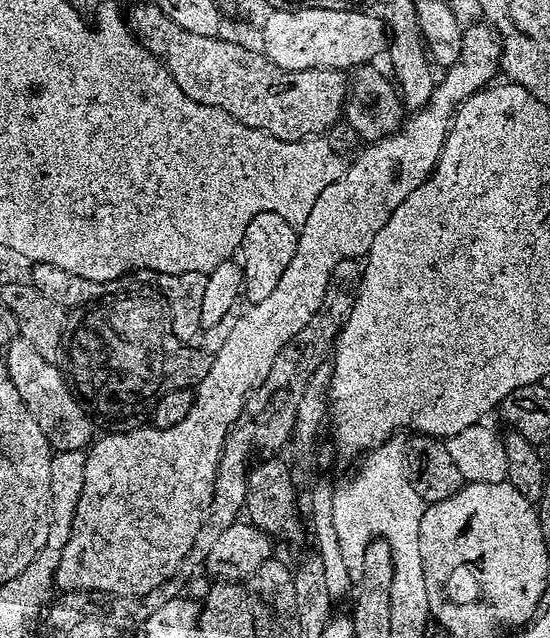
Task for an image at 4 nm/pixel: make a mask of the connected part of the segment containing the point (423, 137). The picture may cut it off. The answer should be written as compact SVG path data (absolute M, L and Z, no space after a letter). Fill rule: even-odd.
M485 23L470 26L467 24L462 31L460 59L455 65L449 66L443 72L446 74L443 75L442 82L438 86L435 84L429 90L429 97L425 108L411 112L406 120L402 122L402 126L400 126L398 132L392 134L392 136L381 137L379 141L369 142L365 146L366 150L363 148L353 158L355 161L353 162L351 160L347 164L346 172L340 175L340 179L336 179L336 183L330 184L321 193L320 199L316 199L316 204L313 205L311 213L308 214L308 219L304 219L301 229L298 230L296 255L292 255L292 263L288 263L284 275L280 275L280 284L265 299L260 299L260 303L256 303L255 305L247 304L245 306L246 309L243 308L239 312L235 329L228 334L228 340L224 343L224 347L220 347L220 351L213 354L208 375L204 375L204 379L196 386L194 402L188 411L188 415L184 415L184 419L180 419L180 423L176 423L167 429L145 427L143 429L133 429L127 433L107 432L105 435L99 436L89 446L88 452L86 453L86 462L84 463L84 485L80 491L80 499L76 503L76 515L72 523L72 531L68 535L68 543L64 543L64 553L60 555L60 563L56 567L56 575L54 576L54 584L59 590L65 591L66 593L77 593L91 589L94 593L123 593L126 599L133 599L148 594L153 588L160 587L161 584L177 574L182 560L189 555L189 549L192 548L192 541L196 538L196 531L199 530L200 525L207 516L208 502L214 497L214 482L218 480L218 464L222 458L224 439L230 434L230 426L234 425L236 419L241 415L242 408L246 405L247 397L268 379L268 371L272 371L272 363L276 363L276 355L280 351L280 347L284 347L284 343L288 343L288 339L292 339L292 335L297 335L299 331L304 331L304 327L308 327L308 323L312 323L312 315L316 315L316 311L320 311L320 303L324 303L324 295L326 294L330 277L334 274L334 268L347 259L365 258L372 247L372 239L376 239L376 235L380 235L380 227L384 227L384 223L388 223L388 219L392 219L392 211L396 211L396 207L400 207L400 203L404 203L404 199L408 199L408 195L412 195L412 191L416 191L416 187L420 187L420 183L424 183L432 170L438 166L438 156L444 147L446 133L450 129L450 122L453 121L455 113L458 112L459 105L467 97L471 97L474 93L478 93L480 90L487 88L497 78L494 76L500 73L501 59L502 42L494 26Z

